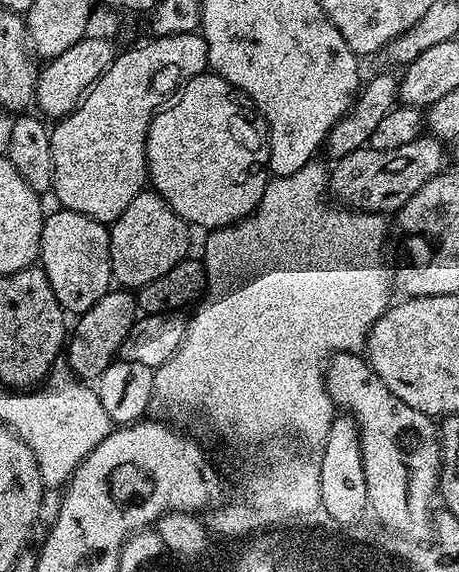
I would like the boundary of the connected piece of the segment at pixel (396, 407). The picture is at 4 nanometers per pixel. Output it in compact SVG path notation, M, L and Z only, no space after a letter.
M338 351L331 359L327 360L326 370L324 372L324 384L326 389L330 393L332 400L336 402L337 408L343 409L347 414L352 416L354 422L356 422L356 428L360 430L360 444L362 445L362 469L366 473L366 493L368 494L368 505L371 511L371 514L376 514L374 517L376 523L383 523L385 525L392 524L392 527L396 527L396 530L408 532L408 535L422 536L425 535L425 527L427 527L427 514L428 514L428 498L433 497L437 494L439 485L440 485L440 432L438 430L437 424L434 422L433 416L422 413L421 411L415 411L410 409L410 405L406 405L406 401L398 401L398 397L394 397L394 393L390 393L390 389L386 389L386 385L382 385L382 381L378 377L378 373L374 373L374 369L369 365L367 358L363 354L353 353L351 351Z

